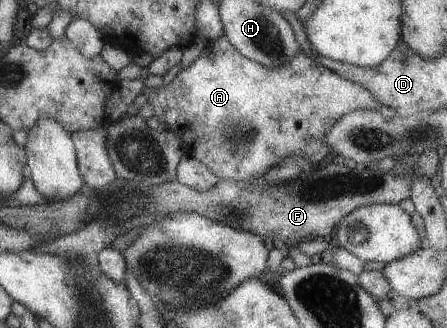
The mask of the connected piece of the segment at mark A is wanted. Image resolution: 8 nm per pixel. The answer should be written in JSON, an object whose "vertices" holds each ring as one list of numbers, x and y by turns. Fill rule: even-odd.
{"vertices":[[224,35,206,41,198,58,180,70,172,83,154,89,143,86,140,93,147,97,146,104,164,130,180,139,184,151,210,169,219,180,228,182,256,181,290,155,306,157,310,163,316,163,330,152,324,137,334,121,354,109,374,110,380,106,364,87,340,78,304,53,296,53,292,61,280,69,270,69,240,56]]}

